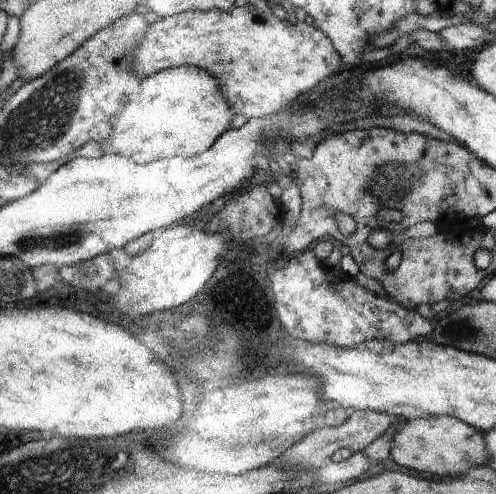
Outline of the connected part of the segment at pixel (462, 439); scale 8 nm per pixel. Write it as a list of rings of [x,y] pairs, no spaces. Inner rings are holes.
[[[452,416],[408,419],[396,430],[392,438],[389,463],[393,467],[406,466],[406,468],[414,468],[418,472],[428,472],[428,474],[441,476],[441,478],[456,478],[456,476],[462,476],[460,472],[466,472],[466,468],[470,466],[462,450],[464,444],[472,444],[468,442],[470,436],[474,438],[478,436],[480,440],[480,432],[474,430],[474,426]]]

